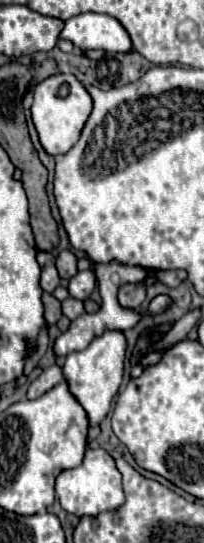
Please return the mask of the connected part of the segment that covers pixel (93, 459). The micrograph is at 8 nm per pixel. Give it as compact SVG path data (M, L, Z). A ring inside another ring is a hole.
M89 448L81 466L63 470L57 476L55 492L61 502L61 508L69 514L75 514L77 518L97 516L99 512L107 512L107 510L113 512L113 510L119 510L125 502L123 486L121 486L121 472L117 470L115 460L103 448L95 448L95 450Z

